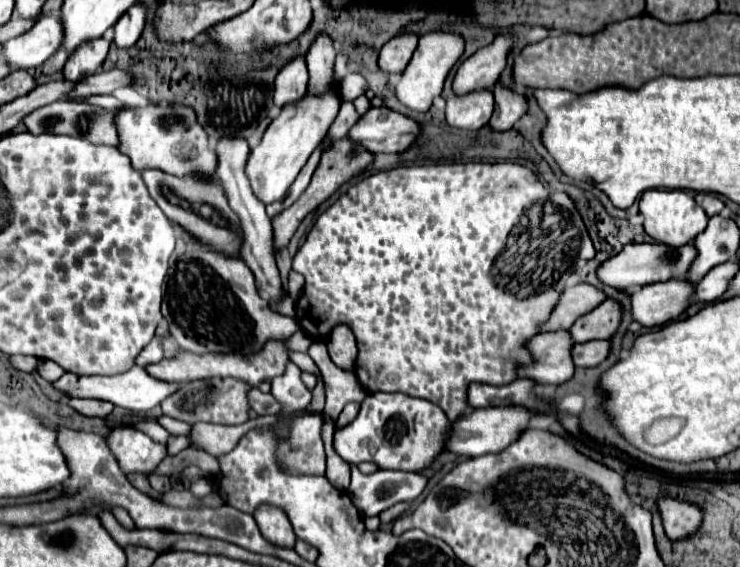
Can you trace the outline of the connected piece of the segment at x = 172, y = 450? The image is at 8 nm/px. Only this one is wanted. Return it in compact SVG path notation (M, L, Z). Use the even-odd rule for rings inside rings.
M170 436L170 440L168 440L168 454L178 454L178 452L182 452L184 448L190 448L192 446L192 442L190 442L190 438L188 436Z

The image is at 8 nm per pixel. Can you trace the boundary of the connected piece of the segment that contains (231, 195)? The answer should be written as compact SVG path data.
M222 138L216 146L216 156L218 156L218 168L216 168L216 176L226 192L226 198L232 206L232 210L240 216L242 220L242 230L244 230L244 246L242 246L242 258L248 264L248 268L252 270L252 274L256 276L256 286L260 292L264 292L264 298L272 304L278 304L284 298L284 288L280 282L280 272L274 260L274 232L272 232L272 222L264 212L262 202L258 202L250 190L248 178L244 174L244 166L248 160L250 148L248 142L244 138Z

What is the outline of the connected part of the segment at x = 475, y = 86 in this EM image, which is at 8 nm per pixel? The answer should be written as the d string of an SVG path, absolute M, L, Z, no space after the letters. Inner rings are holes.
M496 36L496 40L468 60L464 60L454 76L452 94L464 96L492 88L506 66L506 54L512 50L512 40L506 36Z

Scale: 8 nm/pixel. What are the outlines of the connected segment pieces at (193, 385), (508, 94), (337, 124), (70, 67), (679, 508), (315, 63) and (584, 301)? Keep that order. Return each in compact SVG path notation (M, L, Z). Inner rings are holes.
M208 378L184 384L176 394L162 402L162 412L170 418L184 420L190 424L212 422L212 424L244 424L248 420L246 390L250 386L236 378Z
M496 86L494 88L494 114L488 122L488 126L494 130L494 132L504 132L504 130L510 130L518 118L526 112L526 100L512 92L512 90L506 90L502 86Z
M342 102L338 116L336 116L334 124L330 126L330 134L334 134L336 140L344 138L344 136L348 134L350 126L352 126L356 120L358 120L358 112L354 110L354 106L352 106L350 102Z
M96 38L78 46L66 60L66 66L62 70L64 78L72 82L80 82L86 76L98 72L98 68L102 68L102 62L108 54L108 46L110 42L106 42L104 38Z
M662 498L662 500L658 500L658 508L662 512L666 534L672 540L686 538L688 534L692 534L702 520L702 512L696 506L686 504L686 502Z
M318 36L318 40L312 44L310 52L306 54L306 66L308 66L308 94L310 96L322 96L332 88L332 66L336 58L334 42L328 36Z
M576 284L572 288L566 288L560 294L554 310L550 312L550 320L542 324L540 332L568 330L578 316L586 314L588 310L598 306L602 300L606 300L606 296L590 284Z

